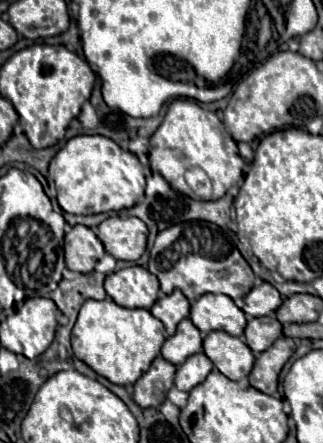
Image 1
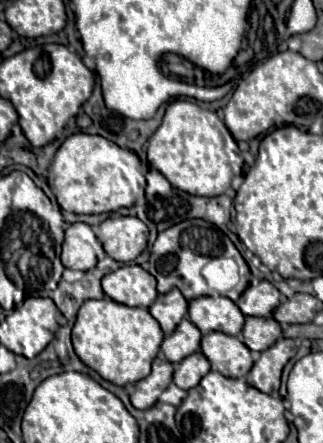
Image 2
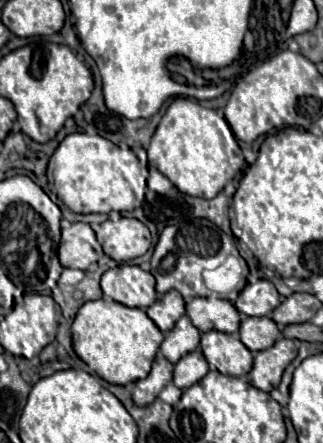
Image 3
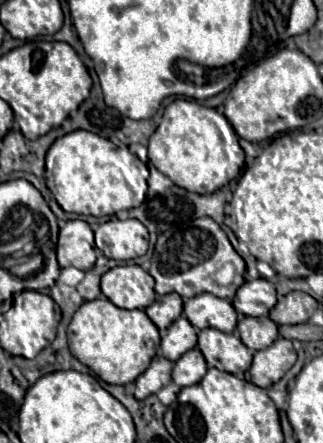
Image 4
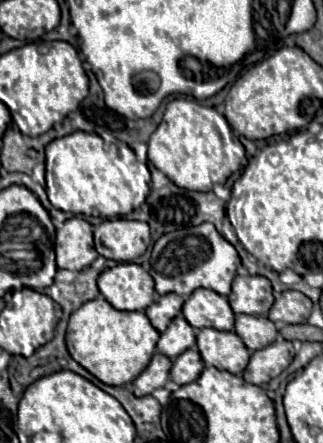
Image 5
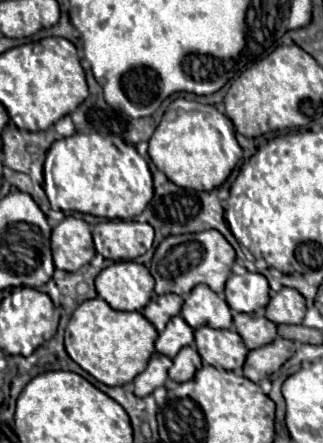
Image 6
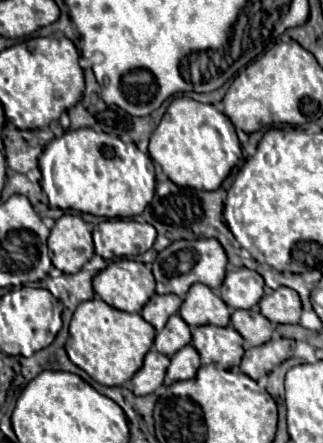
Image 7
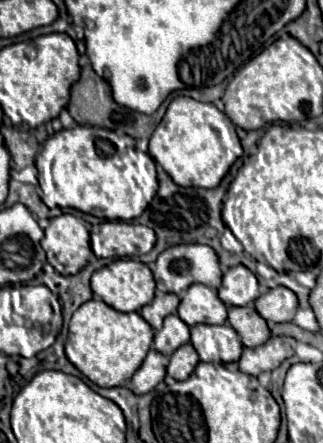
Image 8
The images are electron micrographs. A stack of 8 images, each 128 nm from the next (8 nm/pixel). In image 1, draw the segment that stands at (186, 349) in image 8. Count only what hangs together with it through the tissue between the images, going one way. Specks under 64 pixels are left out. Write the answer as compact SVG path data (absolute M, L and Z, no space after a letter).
M198 352L196 356L190 356L182 366L178 366L174 386L178 390L190 392L194 386L198 386L200 382L206 380L206 376L212 368L214 368L212 360L208 360L208 356L204 356L204 352Z

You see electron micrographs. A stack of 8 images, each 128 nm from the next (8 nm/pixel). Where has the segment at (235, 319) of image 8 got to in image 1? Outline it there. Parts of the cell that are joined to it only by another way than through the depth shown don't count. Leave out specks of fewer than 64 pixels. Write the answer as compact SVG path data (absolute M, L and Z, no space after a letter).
M262 316L262 318L250 318L248 326L244 330L246 344L252 352L264 352L272 346L276 338L282 336L282 324L274 316Z

